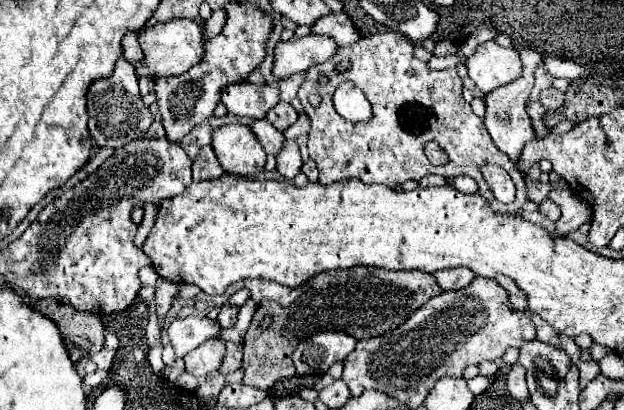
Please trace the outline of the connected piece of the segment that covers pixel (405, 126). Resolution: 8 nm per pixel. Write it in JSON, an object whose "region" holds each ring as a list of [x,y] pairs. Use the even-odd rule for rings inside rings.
{"region":[[[388,31],[378,35],[368,35],[350,47],[340,47],[340,51],[318,65],[306,69],[306,77],[298,89],[298,99],[312,123],[308,133],[308,151],[316,161],[320,171],[320,183],[330,185],[340,179],[358,177],[364,183],[380,183],[386,187],[396,187],[406,181],[420,181],[424,175],[442,175],[446,179],[468,175],[478,187],[480,195],[490,203],[496,213],[516,213],[528,201],[526,187],[522,175],[516,171],[514,163],[502,151],[496,151],[492,139],[488,139],[488,131],[484,131],[484,123],[480,117],[472,113],[470,103],[462,99],[462,79],[456,69],[434,71],[426,61],[414,57],[414,43],[410,43],[404,35]],[[326,73],[330,77],[328,85],[318,83],[318,75]],[[342,81],[352,81],[362,89],[366,99],[372,105],[372,119],[364,123],[352,123],[342,119],[332,103],[332,95]],[[310,93],[320,93],[320,107],[312,107],[308,103]],[[428,141],[436,141],[450,157],[450,163],[444,167],[434,167],[426,155],[424,145]],[[496,163],[502,165],[514,185],[516,185],[516,201],[512,205],[500,203],[492,191],[488,189],[480,165]]]}

